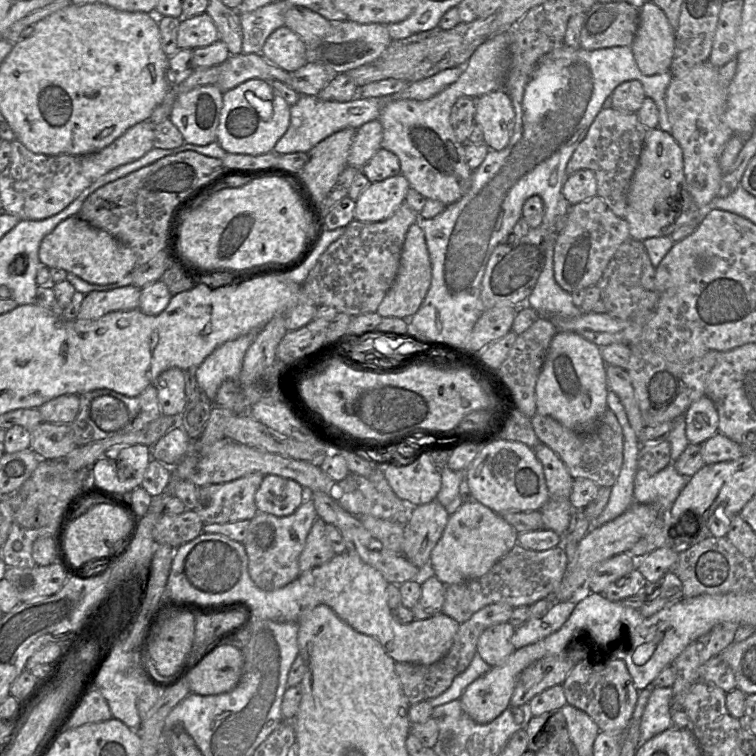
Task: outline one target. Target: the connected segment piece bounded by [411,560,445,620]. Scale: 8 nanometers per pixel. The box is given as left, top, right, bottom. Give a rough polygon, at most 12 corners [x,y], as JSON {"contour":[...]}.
{"contour":[[430,560],[419,569],[421,596],[415,620],[442,613],[445,585]]}

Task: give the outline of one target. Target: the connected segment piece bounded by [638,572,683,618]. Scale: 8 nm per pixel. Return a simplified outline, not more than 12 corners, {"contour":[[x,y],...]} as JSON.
{"contour":[[673,573],[648,586],[638,609],[648,618],[683,598]]}

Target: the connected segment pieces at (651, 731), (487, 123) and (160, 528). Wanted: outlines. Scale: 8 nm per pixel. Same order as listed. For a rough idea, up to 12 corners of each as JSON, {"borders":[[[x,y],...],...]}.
{"borders":[[[655,687],[640,719],[641,744],[674,726],[672,687]],[[505,89],[475,100],[475,124],[503,150],[515,112]],[[195,510],[162,515],[157,545],[178,548],[203,532]]]}

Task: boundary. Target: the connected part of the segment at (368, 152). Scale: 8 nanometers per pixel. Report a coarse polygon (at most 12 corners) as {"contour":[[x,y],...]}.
{"contour":[[378,119],[358,128],[348,165],[361,169],[381,148]]}

